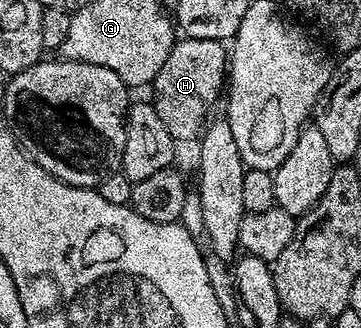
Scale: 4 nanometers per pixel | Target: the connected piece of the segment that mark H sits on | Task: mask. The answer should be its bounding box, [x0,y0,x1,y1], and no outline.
[151,36,229,141]

